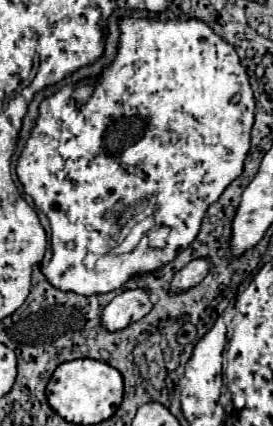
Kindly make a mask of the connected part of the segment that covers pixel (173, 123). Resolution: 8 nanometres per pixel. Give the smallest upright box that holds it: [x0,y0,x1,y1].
[17,18,255,296]

